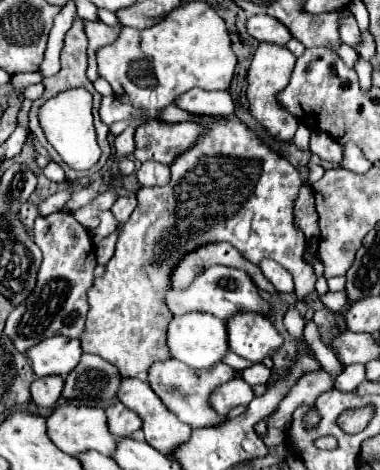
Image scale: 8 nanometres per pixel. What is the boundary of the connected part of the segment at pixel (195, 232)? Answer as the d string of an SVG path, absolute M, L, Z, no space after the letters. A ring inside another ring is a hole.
M205 116L201 120L205 134L197 140L197 146L179 154L171 168L171 180L159 188L141 188L137 200L139 206L133 210L129 222L123 226L113 258L105 266L103 278L93 280L93 286L87 292L89 314L85 322L85 334L81 334L81 350L97 354L103 360L119 368L123 378L147 380L147 370L155 360L167 360L169 350L165 344L165 328L171 320L171 312L163 302L165 282L169 280L171 268L177 264L185 252L205 244L225 240L233 244L245 260L255 266L261 260L271 258L277 264L285 266L294 278L295 293L299 300L315 292L315 274L313 266L303 260L305 238L293 226L293 200L303 184L301 174L273 150L269 150L255 132L247 130L243 122L229 120L227 116Z

